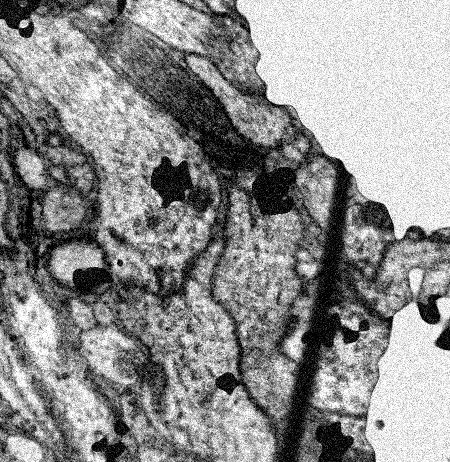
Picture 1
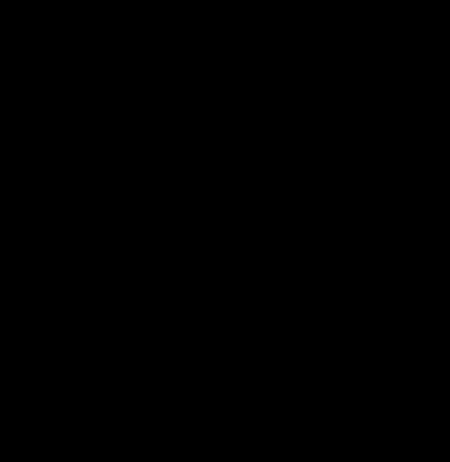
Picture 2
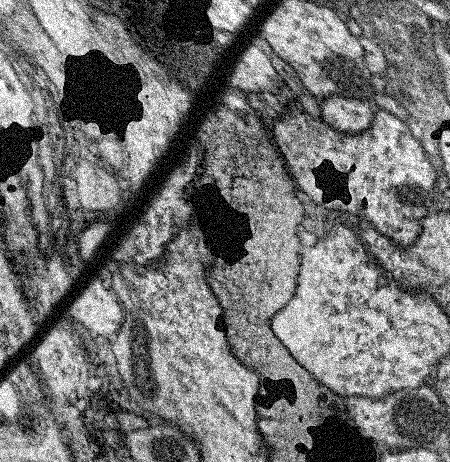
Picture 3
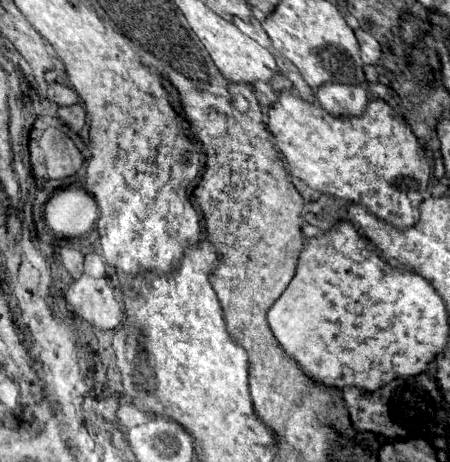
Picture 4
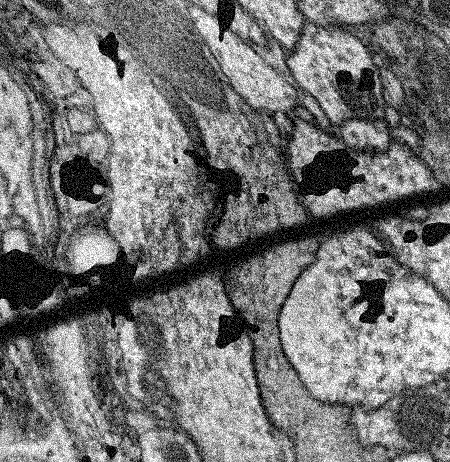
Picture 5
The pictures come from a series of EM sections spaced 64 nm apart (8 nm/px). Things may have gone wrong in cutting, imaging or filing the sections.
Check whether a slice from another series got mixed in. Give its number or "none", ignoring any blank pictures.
none

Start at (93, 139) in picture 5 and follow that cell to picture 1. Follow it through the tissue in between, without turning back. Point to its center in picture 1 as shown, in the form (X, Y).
(81, 175)

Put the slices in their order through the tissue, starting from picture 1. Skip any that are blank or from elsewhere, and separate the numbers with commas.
1, 3, 4, 5

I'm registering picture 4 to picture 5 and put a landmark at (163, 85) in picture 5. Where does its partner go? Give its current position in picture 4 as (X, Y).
(142, 58)

